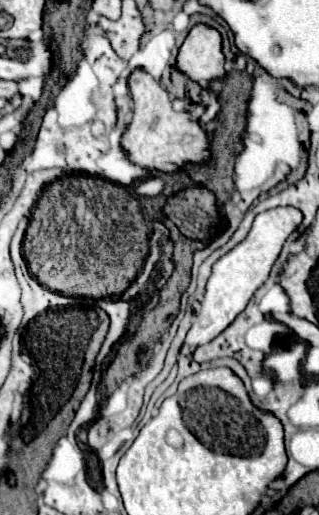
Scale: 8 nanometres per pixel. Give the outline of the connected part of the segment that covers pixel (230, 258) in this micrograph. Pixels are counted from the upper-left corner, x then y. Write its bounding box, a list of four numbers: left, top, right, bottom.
[183,206,303,352]

